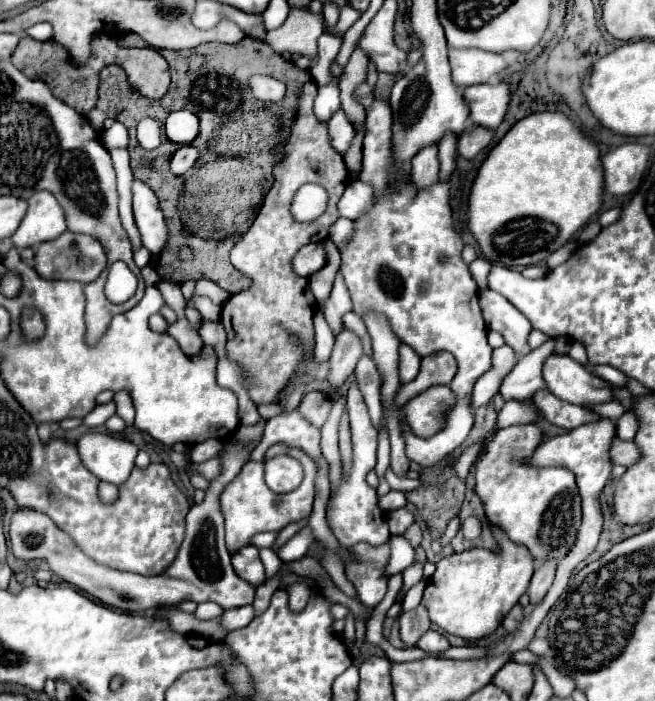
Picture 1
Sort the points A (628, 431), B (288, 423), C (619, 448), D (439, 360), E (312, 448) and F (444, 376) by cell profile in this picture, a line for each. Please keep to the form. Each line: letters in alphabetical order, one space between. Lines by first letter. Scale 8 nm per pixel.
A
B E
C
D F

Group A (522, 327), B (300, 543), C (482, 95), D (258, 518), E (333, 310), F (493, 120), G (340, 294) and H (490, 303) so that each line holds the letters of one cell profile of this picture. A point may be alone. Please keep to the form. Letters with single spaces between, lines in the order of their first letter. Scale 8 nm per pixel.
A H
B
C F
D
E G

